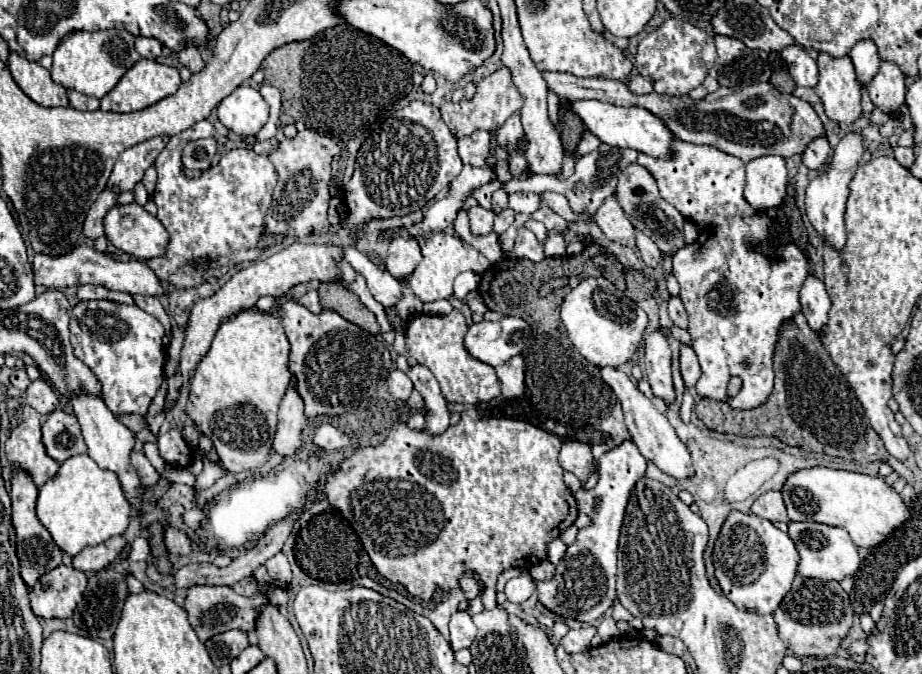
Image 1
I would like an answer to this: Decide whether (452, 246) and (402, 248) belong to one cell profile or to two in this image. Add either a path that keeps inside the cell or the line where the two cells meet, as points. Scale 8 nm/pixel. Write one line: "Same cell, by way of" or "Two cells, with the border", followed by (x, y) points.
Two cells, with the border (408, 278), (414, 272), (414, 269), (416, 269), (418, 263), (420, 263), (420, 261), (422, 261), (423, 259), (422, 250), (420, 247), (422, 239)

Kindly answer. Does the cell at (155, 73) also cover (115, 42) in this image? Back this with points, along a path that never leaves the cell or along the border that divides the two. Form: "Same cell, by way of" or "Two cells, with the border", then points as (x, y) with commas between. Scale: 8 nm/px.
Two cells, with the border (100, 99), (106, 93), (109, 93), (124, 76), (124, 73), (131, 69), (132, 65), (135, 65), (141, 58)

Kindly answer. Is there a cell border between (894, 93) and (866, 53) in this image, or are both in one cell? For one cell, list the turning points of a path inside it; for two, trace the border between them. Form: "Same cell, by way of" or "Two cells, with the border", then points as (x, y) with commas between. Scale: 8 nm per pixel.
Two cells, with the border (867, 86), (872, 82), (872, 79), (876, 76), (876, 73), (878, 73), (881, 61)

